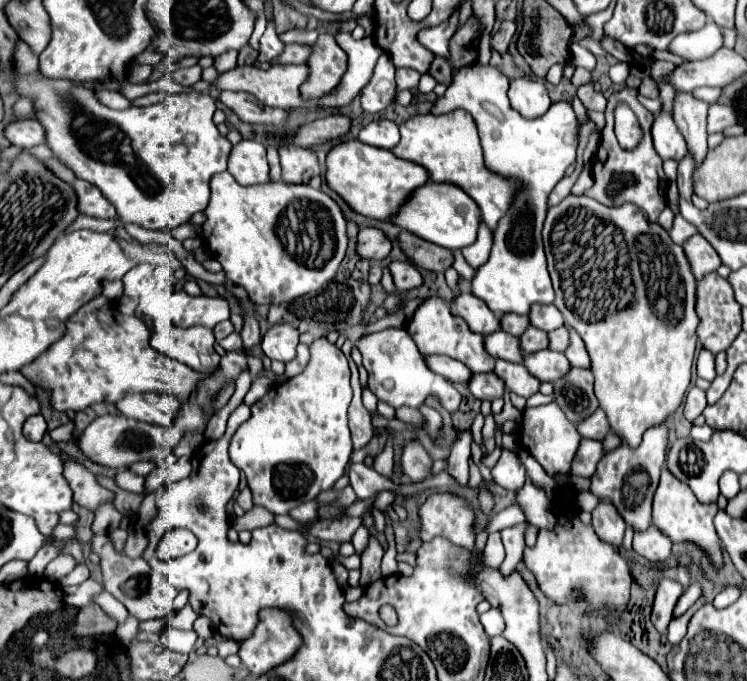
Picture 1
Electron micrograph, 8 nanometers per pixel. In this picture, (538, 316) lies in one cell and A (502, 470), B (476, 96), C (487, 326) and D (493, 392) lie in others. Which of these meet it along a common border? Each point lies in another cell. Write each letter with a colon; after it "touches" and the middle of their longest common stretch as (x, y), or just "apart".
A: apart
B: touches (538, 303)
C: apart
D: apart

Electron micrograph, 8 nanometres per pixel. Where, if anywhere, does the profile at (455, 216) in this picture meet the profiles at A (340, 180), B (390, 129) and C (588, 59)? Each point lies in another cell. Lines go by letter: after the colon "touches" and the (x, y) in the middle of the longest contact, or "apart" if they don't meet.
A: touches (406, 198)
B: apart
C: apart

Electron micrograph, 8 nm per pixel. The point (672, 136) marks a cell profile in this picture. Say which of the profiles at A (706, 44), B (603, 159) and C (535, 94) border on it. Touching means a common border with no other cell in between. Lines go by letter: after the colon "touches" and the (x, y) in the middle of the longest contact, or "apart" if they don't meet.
A: apart
B: touches (653, 141)
C: apart

